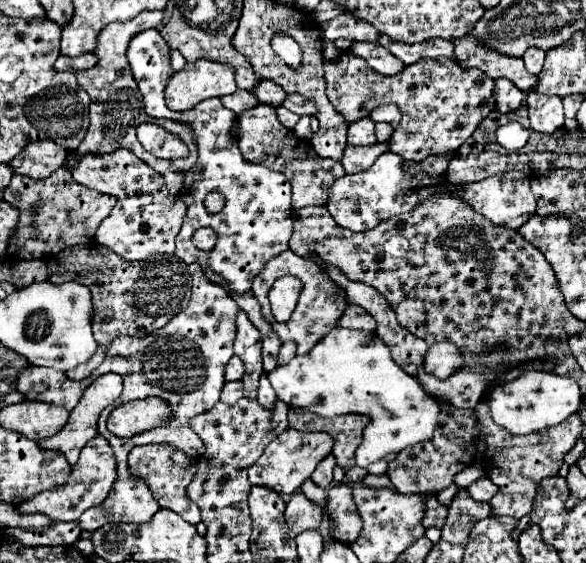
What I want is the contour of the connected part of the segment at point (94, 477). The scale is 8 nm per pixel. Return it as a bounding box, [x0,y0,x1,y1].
[18,434,116,520]

